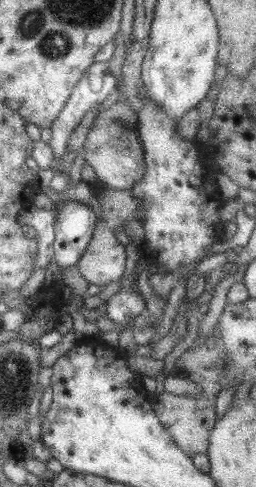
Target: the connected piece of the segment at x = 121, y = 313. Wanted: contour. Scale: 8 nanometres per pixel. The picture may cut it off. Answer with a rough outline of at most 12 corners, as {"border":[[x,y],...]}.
{"border":[[121,290],[106,303],[112,321],[131,325],[147,309],[142,294]]}

